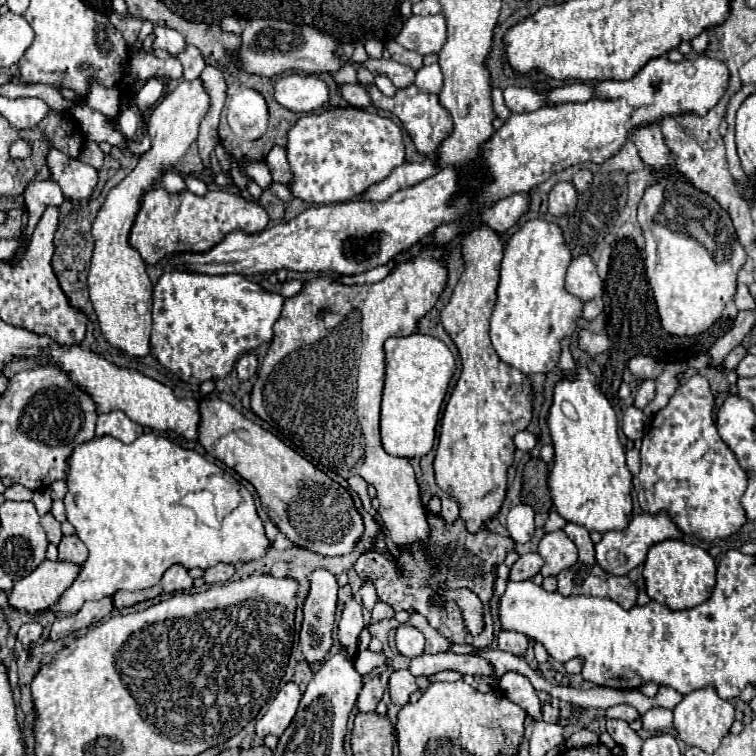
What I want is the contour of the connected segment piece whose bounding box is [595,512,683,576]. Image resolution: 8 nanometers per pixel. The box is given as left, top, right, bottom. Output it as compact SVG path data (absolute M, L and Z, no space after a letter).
M669 512L635 514L629 520L629 524L627 524L625 530L609 530L609 532L603 534L603 540L595 546L595 558L597 558L597 564L601 564L601 568L605 568L607 572L623 576L629 570L637 568L645 560L647 550L653 544L669 540L669 538L681 538L681 536L683 536L683 532L679 530L679 526L675 524L675 520L671 518Z

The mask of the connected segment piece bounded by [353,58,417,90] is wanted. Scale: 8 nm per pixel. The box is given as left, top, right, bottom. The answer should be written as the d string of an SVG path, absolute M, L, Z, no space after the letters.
M367 58L365 62L353 62L353 68L359 70L359 68L367 68L373 76L377 74L385 74L395 88L409 88L413 82L415 82L415 74L417 70L411 68L411 66L405 66L405 64L399 64L395 60L385 60L385 58Z

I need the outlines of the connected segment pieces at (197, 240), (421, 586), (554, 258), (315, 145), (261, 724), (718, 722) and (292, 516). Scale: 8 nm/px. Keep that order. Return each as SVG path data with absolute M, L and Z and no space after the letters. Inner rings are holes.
M149 190L141 198L141 208L135 216L129 244L139 250L141 258L155 266L159 260L183 254L183 252L207 252L217 246L227 234L241 230L247 234L261 232L269 224L267 212L231 190L215 190L205 196L195 196L189 190L181 194L169 194L165 190Z
M427 512L427 522L431 528L427 540L399 546L395 560L391 560L387 556L387 552L379 552L379 550L363 552L359 556L359 560L355 562L355 570L361 578L371 578L377 586L377 598L381 602L387 602L389 606L393 606L397 612L399 610L405 610L409 614L419 612L421 616L427 618L431 628L435 628L439 634L443 634L449 642L485 648L493 640L493 620L491 620L491 612L489 612L489 600L493 594L495 574L491 574L491 566L497 566L505 560L507 552L513 550L513 540L509 536L491 532L487 526L481 526L481 530L473 534L467 530L467 526L461 518L457 518L455 522L449 524L441 516ZM439 584L447 584L451 590L469 588L479 596L479 600L483 602L483 610L485 610L485 630L481 634L473 636L467 632L463 612L455 600L447 602L443 608L429 604L429 598Z
M535 218L527 220L505 244L505 254L501 262L501 276L497 286L497 300L491 314L491 342L497 352L497 356L517 368L521 374L547 374L553 372L559 364L559 344L565 336L571 336L577 328L577 320L581 318L583 302L569 294L565 288L565 272L569 262L573 260L571 250L565 246L563 230L549 220Z
M353 106L301 116L287 138L287 160L295 174L289 188L295 198L311 204L353 200L405 162L401 128L391 118L369 114Z
M293 682L285 684L279 690L277 698L271 702L265 716L255 724L257 736L261 736L261 738L265 738L267 734L281 736L285 732L285 728L289 726L289 722L293 720L299 700L301 700L301 692L299 692L297 684L293 684Z
M701 688L701 690L695 690L695 692L689 692L687 696L683 696L683 700L675 706L673 710L675 714L675 728L679 732L679 738L687 744L687 746L697 746L701 748L703 752L711 754L719 748L721 744L721 738L729 732L731 724L733 724L733 706L731 702L719 698L715 694L713 688Z
M203 398L199 400L199 414L197 442L207 454L233 468L243 480L255 486L263 510L295 546L321 556L341 556L355 548L363 534L363 522L343 486L285 446L269 430L241 416L231 404L219 398Z

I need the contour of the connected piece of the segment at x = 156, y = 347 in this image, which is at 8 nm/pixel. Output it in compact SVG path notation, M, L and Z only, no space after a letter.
M177 270L165 272L153 290L151 352L167 370L177 374L187 384L199 386L205 380L225 378L243 352L273 340L273 324L279 320L281 308L281 294L265 292L259 284L247 280L241 274L209 276Z

